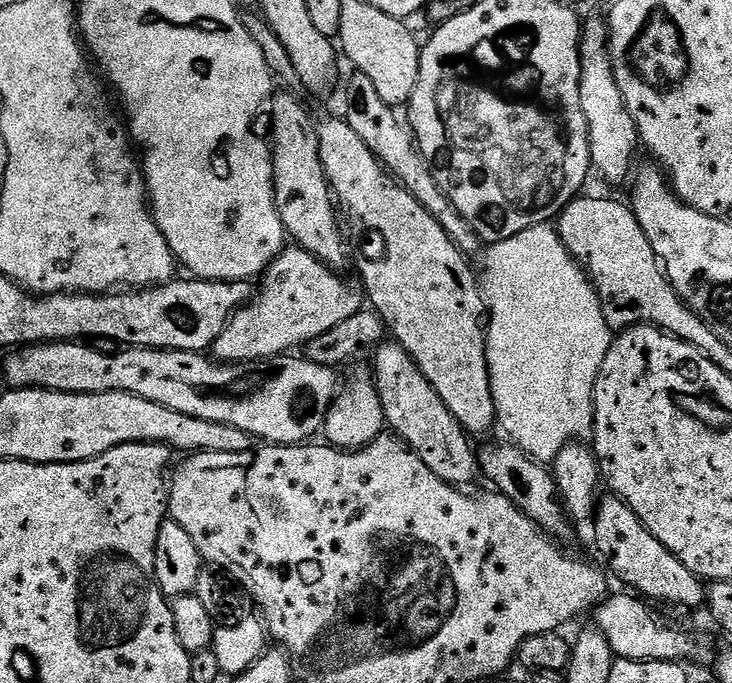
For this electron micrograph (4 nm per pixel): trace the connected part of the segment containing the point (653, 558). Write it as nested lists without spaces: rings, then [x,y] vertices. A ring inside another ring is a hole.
[[[615,494],[607,495],[599,497],[594,525],[596,524],[596,548],[612,563],[613,573],[611,572],[611,575],[613,577],[616,575],[622,583],[632,587],[629,589],[633,593],[639,594],[649,601],[661,600],[664,604],[677,604],[680,608],[696,608],[699,604],[701,607],[706,600],[706,588],[700,577],[695,576],[690,570],[686,570],[686,566],[682,566],[682,562],[678,562],[678,558],[674,558],[674,554],[670,554],[670,550],[666,550],[666,546],[662,546],[662,542],[658,542],[658,538],[654,538],[654,534],[650,534],[646,530],[646,526],[638,518],[638,514],[634,514],[634,510],[627,502]]]

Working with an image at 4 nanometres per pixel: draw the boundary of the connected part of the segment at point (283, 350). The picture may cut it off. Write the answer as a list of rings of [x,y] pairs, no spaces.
[[[285,247],[263,273],[251,304],[245,304],[228,319],[222,334],[212,343],[211,355],[225,364],[255,364],[303,349],[314,338],[326,334],[326,330],[334,330],[338,322],[354,318],[362,310],[362,292],[340,275],[304,248]]]

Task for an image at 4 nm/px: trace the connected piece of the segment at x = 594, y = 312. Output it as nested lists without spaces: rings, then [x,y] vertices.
[[[551,223],[530,226],[526,230],[522,230],[522,234],[514,234],[514,238],[506,238],[502,242],[491,245],[487,251],[488,253],[484,256],[484,276],[482,272],[482,295],[487,312],[486,362],[490,374],[490,390],[494,394],[498,428],[499,431],[504,431],[508,435],[505,437],[517,448],[521,448],[529,458],[548,466],[558,458],[558,454],[567,444],[579,441],[592,432],[592,419],[596,413],[594,403],[596,379],[600,373],[602,362],[612,345],[614,332],[608,327],[596,288],[592,285],[587,271],[572,259],[572,253],[560,240],[559,234],[556,233],[555,227]]]

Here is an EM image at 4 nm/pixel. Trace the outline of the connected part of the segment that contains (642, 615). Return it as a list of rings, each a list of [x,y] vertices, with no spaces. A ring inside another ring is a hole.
[[[627,594],[628,596],[609,595],[607,600],[596,605],[595,631],[610,642],[613,657],[622,660],[657,660],[658,662],[688,662],[688,659],[696,660],[703,654],[704,648],[698,641],[692,640],[688,632],[679,632],[668,620],[663,620],[655,612],[651,603],[645,602],[639,595]]]

